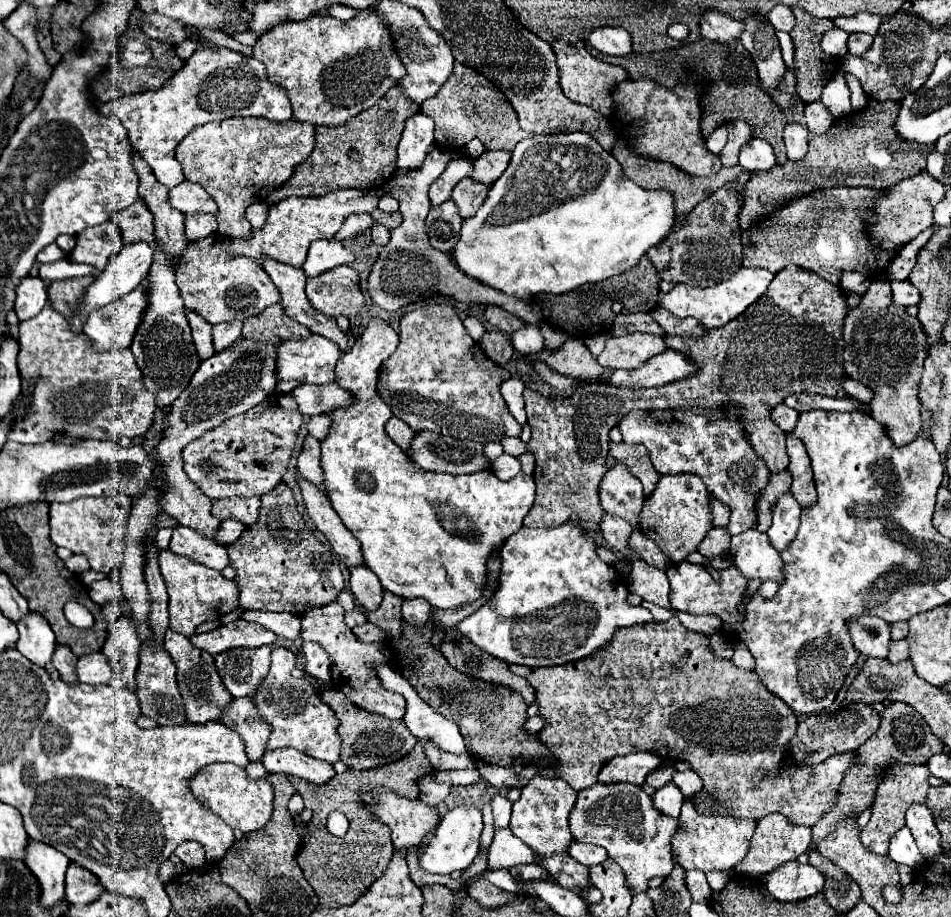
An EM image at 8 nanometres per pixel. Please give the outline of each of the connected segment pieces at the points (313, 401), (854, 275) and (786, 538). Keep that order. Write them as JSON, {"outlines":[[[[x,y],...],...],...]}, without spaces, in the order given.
{"outlines":[[[[336,381],[328,385],[304,383],[292,391],[292,397],[300,403],[300,411],[304,411],[306,417],[322,415],[340,407],[348,407],[352,403],[350,391],[342,389]]],[[[844,271],[840,273],[840,287],[844,293],[856,293],[856,295],[864,295],[866,289],[870,285],[870,277],[860,273],[860,271]]],[[[784,493],[776,505],[774,505],[774,521],[772,521],[772,527],[768,529],[768,537],[770,537],[770,543],[774,547],[788,547],[788,543],[796,537],[796,531],[798,531],[798,525],[800,525],[800,505],[798,501],[790,495],[790,493]]]]}

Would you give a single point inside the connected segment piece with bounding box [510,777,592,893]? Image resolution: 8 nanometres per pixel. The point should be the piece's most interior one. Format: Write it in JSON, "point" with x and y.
{"point":[540,817]}

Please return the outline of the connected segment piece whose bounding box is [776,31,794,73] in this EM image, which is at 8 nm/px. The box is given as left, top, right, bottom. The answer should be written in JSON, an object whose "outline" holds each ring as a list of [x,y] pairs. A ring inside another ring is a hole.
{"outline":[[[776,31],[776,35],[778,35],[778,41],[780,41],[780,49],[782,49],[782,55],[784,55],[784,63],[794,73],[794,43],[792,43],[790,35],[784,33],[784,31]]]}

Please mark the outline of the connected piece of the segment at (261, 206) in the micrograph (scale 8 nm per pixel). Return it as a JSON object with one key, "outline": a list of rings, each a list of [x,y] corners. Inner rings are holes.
{"outline":[[[254,203],[246,211],[246,219],[250,221],[252,227],[260,227],[266,221],[266,215],[268,215],[268,203]]]}

